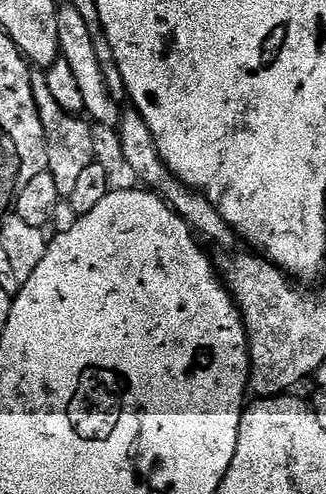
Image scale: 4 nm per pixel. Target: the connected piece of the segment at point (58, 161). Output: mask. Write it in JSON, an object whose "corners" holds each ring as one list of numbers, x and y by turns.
{"corners":[[43,72,32,73,33,99,36,100,37,112,40,113,41,124,44,125,45,144,47,145,47,171,53,176,57,184,60,199,70,199,73,187,77,184,82,170,89,168,89,164,96,161,95,134,91,131,92,123,86,117,70,114,57,104,53,92,49,92,47,75]]}

